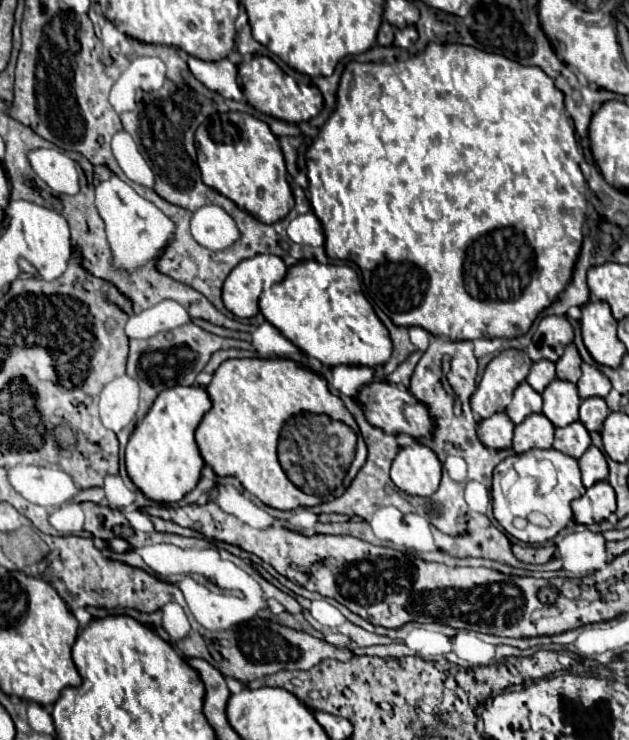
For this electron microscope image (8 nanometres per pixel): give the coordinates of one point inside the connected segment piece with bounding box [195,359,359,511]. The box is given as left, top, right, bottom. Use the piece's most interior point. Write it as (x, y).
(252, 399)

